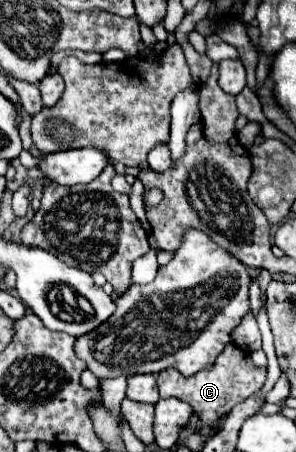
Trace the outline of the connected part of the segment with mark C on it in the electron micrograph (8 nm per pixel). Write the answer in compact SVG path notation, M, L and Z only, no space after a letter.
M226 345L226 349L216 357L214 365L210 369L198 371L194 377L182 377L176 369L164 369L162 373L156 375L160 397L178 397L186 403L192 405L192 409L198 413L204 425L208 427L218 427L218 419L228 413L234 405L242 403L246 397L256 393L266 379L266 371L254 367L248 361L248 355L244 349L238 349L236 345Z

